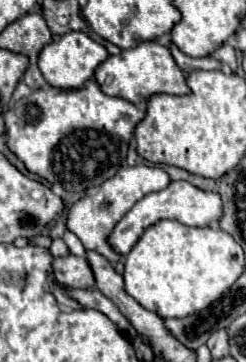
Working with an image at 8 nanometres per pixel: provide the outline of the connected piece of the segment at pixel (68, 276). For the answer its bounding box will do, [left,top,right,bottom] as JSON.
[53,257,95,287]

